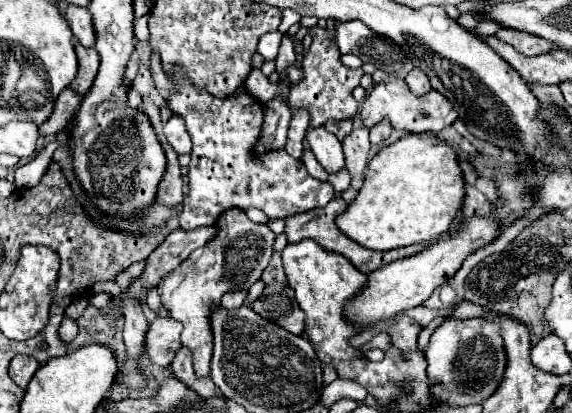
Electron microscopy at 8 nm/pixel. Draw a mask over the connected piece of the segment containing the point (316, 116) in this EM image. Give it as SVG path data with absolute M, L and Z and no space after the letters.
M313 28L313 42L309 46L309 54L307 58L303 58L303 74L305 78L291 86L291 94L289 94L289 102L293 108L305 108L311 114L311 126L323 126L327 120L345 120L345 118L353 118L357 114L357 100L353 98L353 88L359 86L359 80L363 76L363 70L357 68L345 68L341 64L341 54L335 48L335 42L327 38L323 28Z

